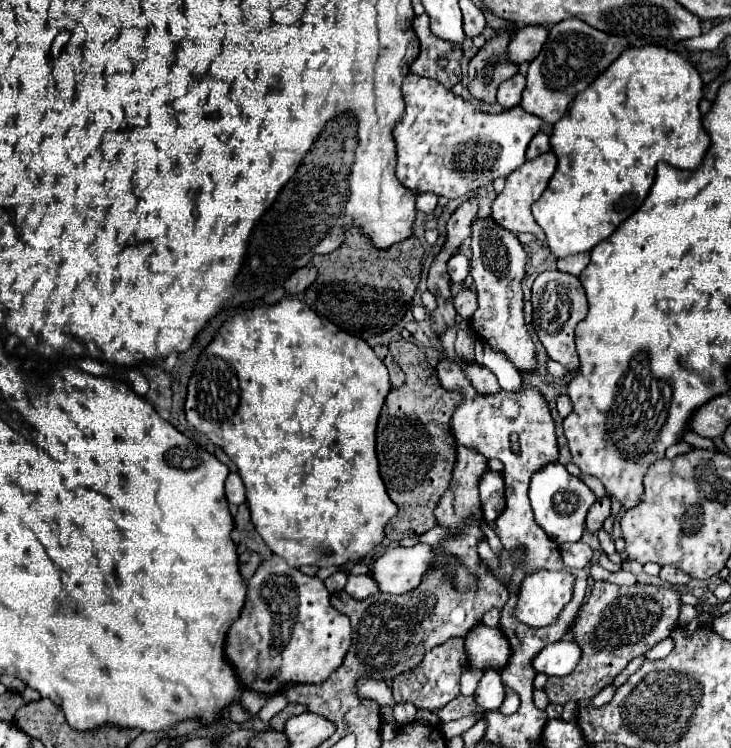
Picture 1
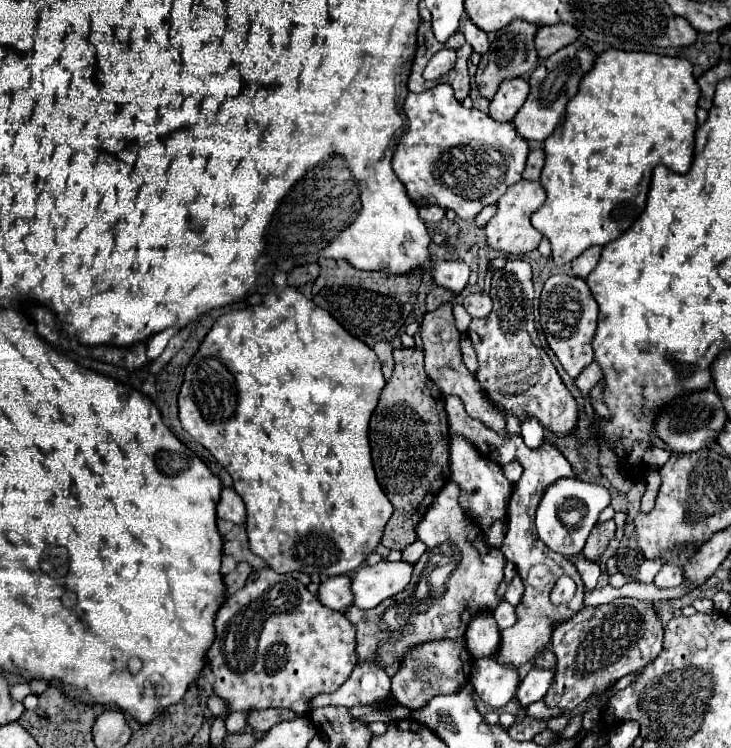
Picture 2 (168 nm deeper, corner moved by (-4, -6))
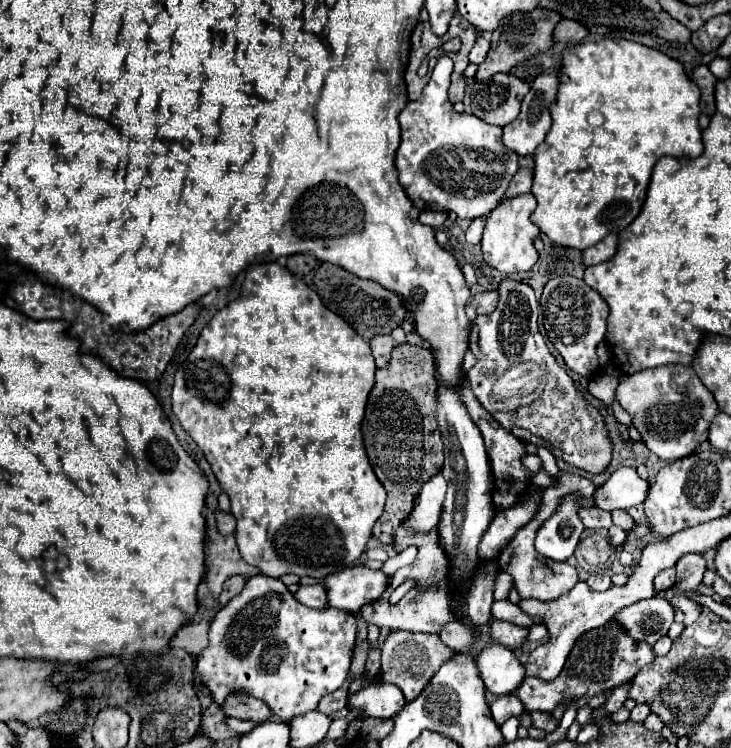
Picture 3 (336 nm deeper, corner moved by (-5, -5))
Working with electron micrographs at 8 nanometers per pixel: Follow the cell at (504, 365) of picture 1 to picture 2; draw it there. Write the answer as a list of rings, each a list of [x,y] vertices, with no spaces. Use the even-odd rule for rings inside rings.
[[[525,419],[525,423],[521,423],[521,435],[525,445],[531,449],[539,449],[543,445],[543,427],[535,419]]]

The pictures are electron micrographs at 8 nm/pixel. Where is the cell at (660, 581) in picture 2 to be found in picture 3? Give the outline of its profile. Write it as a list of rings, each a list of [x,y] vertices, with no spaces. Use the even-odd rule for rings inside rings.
[[[674,568],[662,570],[662,572],[654,578],[654,588],[656,588],[656,590],[670,590],[674,584],[676,584],[676,570],[674,570]]]

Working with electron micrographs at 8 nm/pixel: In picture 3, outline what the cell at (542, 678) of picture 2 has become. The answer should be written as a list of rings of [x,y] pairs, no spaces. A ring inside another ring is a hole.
[[[508,694],[508,696],[500,696],[490,706],[490,710],[492,710],[492,718],[496,720],[496,724],[504,724],[504,720],[524,714],[524,704],[516,694]]]

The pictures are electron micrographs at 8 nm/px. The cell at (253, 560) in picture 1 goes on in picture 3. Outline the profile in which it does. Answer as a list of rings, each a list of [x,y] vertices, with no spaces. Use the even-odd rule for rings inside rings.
[[[232,576],[232,578],[228,578],[228,580],[224,582],[222,594],[220,594],[220,604],[222,604],[222,606],[228,604],[228,600],[232,600],[232,598],[242,590],[244,582],[246,582],[244,576]]]

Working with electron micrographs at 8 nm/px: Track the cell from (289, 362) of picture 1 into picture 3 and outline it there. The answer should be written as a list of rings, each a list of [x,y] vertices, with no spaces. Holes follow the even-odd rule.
[[[270,262],[270,264],[258,264],[248,268],[246,280],[242,284],[240,300],[230,302],[226,308],[216,312],[216,316],[202,330],[188,360],[190,366],[180,366],[174,378],[172,410],[180,420],[182,428],[204,452],[222,490],[228,492],[230,496],[232,502],[230,510],[238,522],[234,534],[242,558],[248,564],[258,566],[262,574],[272,578],[280,578],[284,574],[298,574],[298,576],[314,576],[322,580],[334,572],[352,566],[366,550],[366,544],[372,538],[372,528],[380,518],[380,514],[384,512],[384,502],[386,502],[384,486],[376,480],[376,474],[372,472],[362,442],[362,430],[360,430],[364,410],[366,410],[366,400],[374,386],[374,374],[376,374],[376,364],[372,358],[370,344],[362,336],[356,336],[356,332],[352,332],[352,328],[344,320],[340,320],[340,316],[328,310],[322,304],[320,296],[302,278],[292,276],[292,272],[282,268],[278,262]]]

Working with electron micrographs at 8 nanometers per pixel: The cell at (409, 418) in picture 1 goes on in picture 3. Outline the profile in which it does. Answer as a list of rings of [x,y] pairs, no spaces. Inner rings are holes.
[[[396,346],[386,368],[376,370],[376,384],[370,392],[362,434],[374,474],[388,492],[386,508],[374,526],[374,538],[394,546],[394,530],[410,516],[416,496],[426,480],[436,476],[444,464],[444,446],[436,420],[434,358],[424,346]]]

